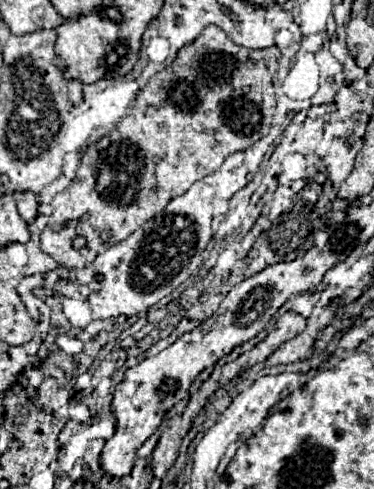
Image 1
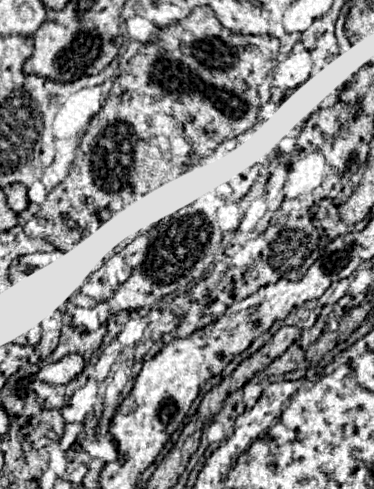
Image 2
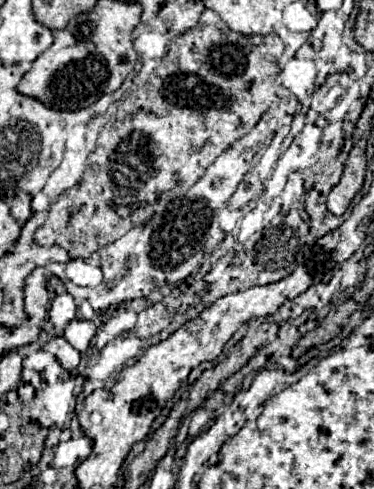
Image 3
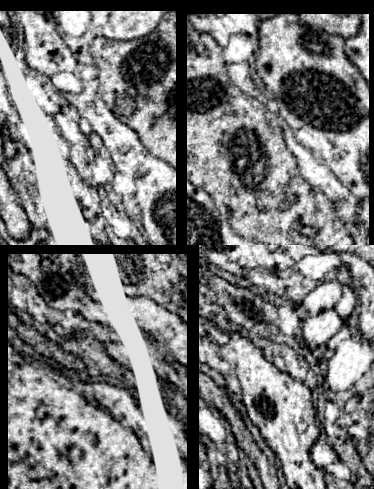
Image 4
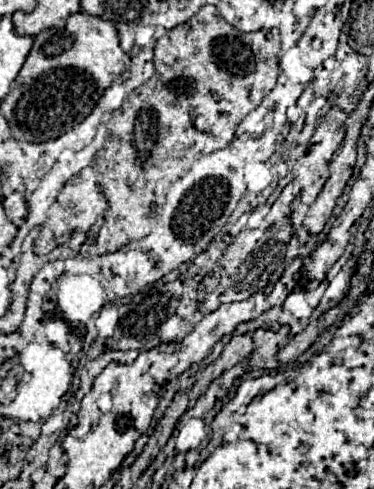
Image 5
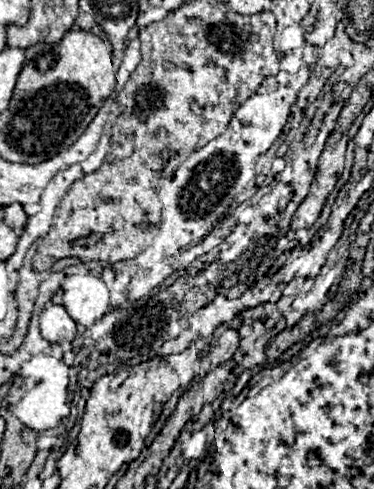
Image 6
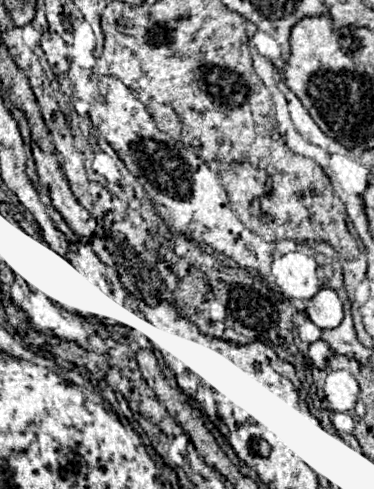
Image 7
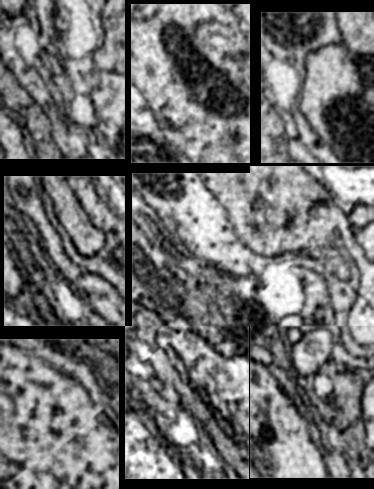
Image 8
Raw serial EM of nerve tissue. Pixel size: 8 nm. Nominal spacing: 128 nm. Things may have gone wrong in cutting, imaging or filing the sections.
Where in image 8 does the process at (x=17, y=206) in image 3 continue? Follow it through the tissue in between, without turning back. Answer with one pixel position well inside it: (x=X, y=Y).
(x=361, y=215)

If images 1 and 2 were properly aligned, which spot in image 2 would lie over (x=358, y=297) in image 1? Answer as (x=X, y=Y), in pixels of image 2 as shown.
(x=363, y=303)

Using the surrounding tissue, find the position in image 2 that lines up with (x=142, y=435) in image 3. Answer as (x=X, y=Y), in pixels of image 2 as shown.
(x=155, y=451)

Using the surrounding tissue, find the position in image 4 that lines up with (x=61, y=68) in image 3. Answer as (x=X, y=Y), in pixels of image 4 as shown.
(x=324, y=75)

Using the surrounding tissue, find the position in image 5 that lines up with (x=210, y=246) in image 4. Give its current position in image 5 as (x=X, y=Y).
(x=188, y=251)

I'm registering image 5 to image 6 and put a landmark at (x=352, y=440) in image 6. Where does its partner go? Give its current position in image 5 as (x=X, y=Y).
(x=355, y=449)

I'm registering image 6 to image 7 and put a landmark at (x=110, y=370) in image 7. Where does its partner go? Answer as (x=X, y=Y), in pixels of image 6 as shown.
(x=254, y=354)

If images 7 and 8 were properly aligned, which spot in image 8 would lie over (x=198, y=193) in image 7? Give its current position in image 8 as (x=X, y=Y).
(x=200, y=212)

